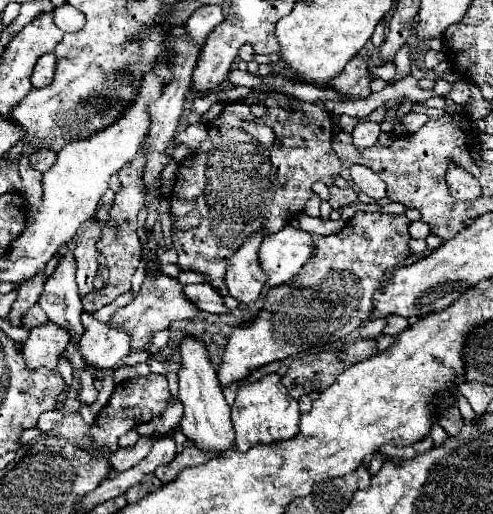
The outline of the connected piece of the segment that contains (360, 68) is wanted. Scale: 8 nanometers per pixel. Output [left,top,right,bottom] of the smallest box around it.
[318,56,371,98]

